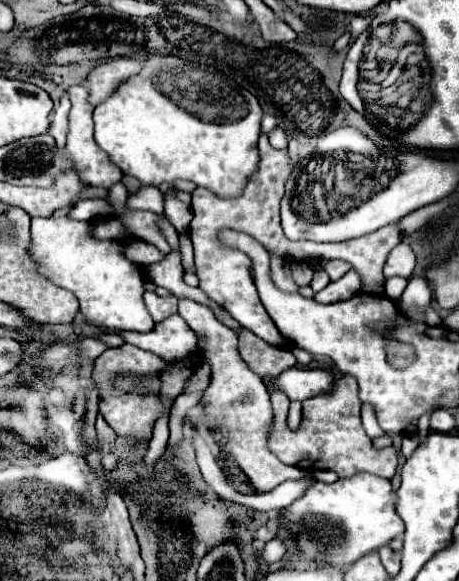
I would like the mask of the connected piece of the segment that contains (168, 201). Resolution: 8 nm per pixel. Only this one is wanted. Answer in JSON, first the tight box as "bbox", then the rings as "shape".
{"bbox":[165,190,191,234],"shape":[[[169,190],[165,194],[165,216],[169,218],[169,222],[175,226],[175,230],[179,234],[185,234],[187,228],[189,228],[189,222],[191,222],[191,210],[187,204],[179,202],[175,196],[173,196],[173,190]]]}

